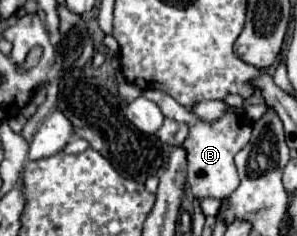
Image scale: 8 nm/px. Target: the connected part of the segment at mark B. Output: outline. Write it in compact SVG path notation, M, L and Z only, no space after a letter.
M146 89L144 97L154 101L168 119L188 123L190 138L187 138L187 148L185 149L188 153L188 187L190 187L192 195L228 199L236 191L236 187L240 185L234 155L250 143L250 133L252 133L250 121L244 119L242 115L230 111L222 119L206 124L196 115L182 109L182 105L178 105L168 93L162 93L162 91L156 91L156 89Z

